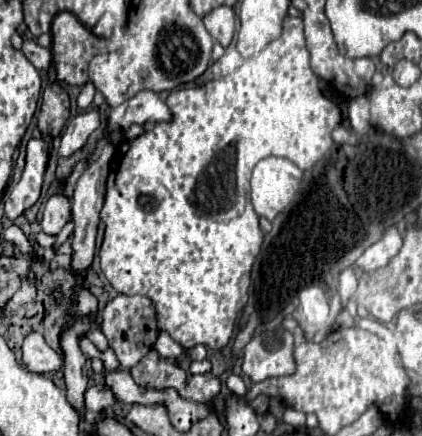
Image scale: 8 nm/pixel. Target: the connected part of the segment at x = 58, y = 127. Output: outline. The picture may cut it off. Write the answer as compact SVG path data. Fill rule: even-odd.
M55 81L42 92L42 106L38 114L38 128L46 136L61 135L70 118L70 100L67 92Z

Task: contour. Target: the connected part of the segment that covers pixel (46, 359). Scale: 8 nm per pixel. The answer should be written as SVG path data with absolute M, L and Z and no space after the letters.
M30 332L22 344L22 366L34 374L48 374L62 368L62 356L44 342L42 334Z

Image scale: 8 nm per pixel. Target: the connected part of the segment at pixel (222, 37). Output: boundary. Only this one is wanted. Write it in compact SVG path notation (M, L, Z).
M230 6L214 8L204 16L204 26L222 48L228 48L234 36L234 10Z

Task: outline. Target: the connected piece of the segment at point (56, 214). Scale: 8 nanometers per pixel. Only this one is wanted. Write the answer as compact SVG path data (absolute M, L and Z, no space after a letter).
M52 196L48 202L46 202L46 208L44 208L44 214L42 214L42 230L50 236L56 236L62 226L70 220L70 200L66 196Z

